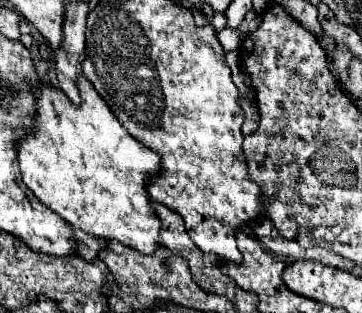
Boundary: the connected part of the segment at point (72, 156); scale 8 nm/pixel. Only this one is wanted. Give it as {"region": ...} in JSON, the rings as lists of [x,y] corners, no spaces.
{"region":[[[84,75],[78,77],[78,89],[82,97],[80,107],[72,105],[60,89],[46,83],[34,91],[38,129],[18,143],[22,181],[40,203],[58,213],[72,227],[82,229],[84,233],[102,241],[120,241],[122,245],[138,249],[140,253],[154,253],[158,247],[162,247],[158,235],[162,223],[150,205],[146,187],[150,177],[154,177],[154,173],[160,169],[160,157],[158,153],[142,147],[130,133],[126,133],[126,129],[122,129],[120,121],[114,117],[114,113],[110,113],[110,107],[106,107],[102,97],[98,97],[96,89],[90,85],[90,81],[86,81]]]}

